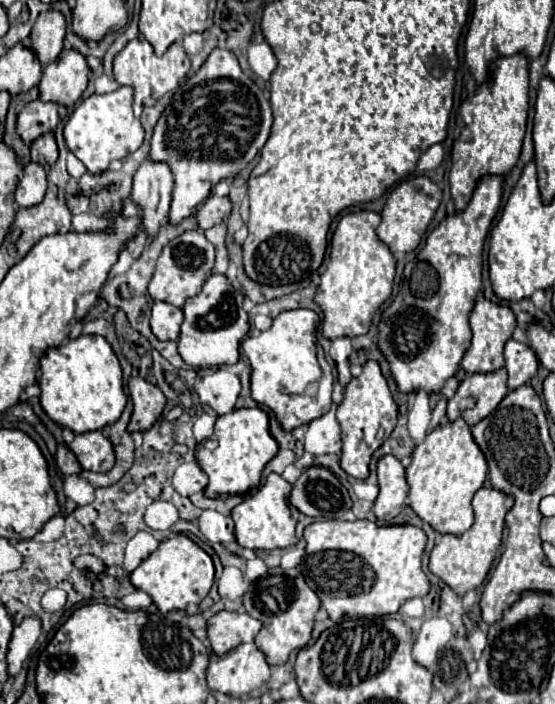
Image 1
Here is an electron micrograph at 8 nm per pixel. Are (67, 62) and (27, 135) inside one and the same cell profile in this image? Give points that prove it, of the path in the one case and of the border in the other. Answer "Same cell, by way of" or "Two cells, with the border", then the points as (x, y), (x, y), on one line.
Two cells, with the border (38, 98), (40, 101), (57, 103), (59, 106)

